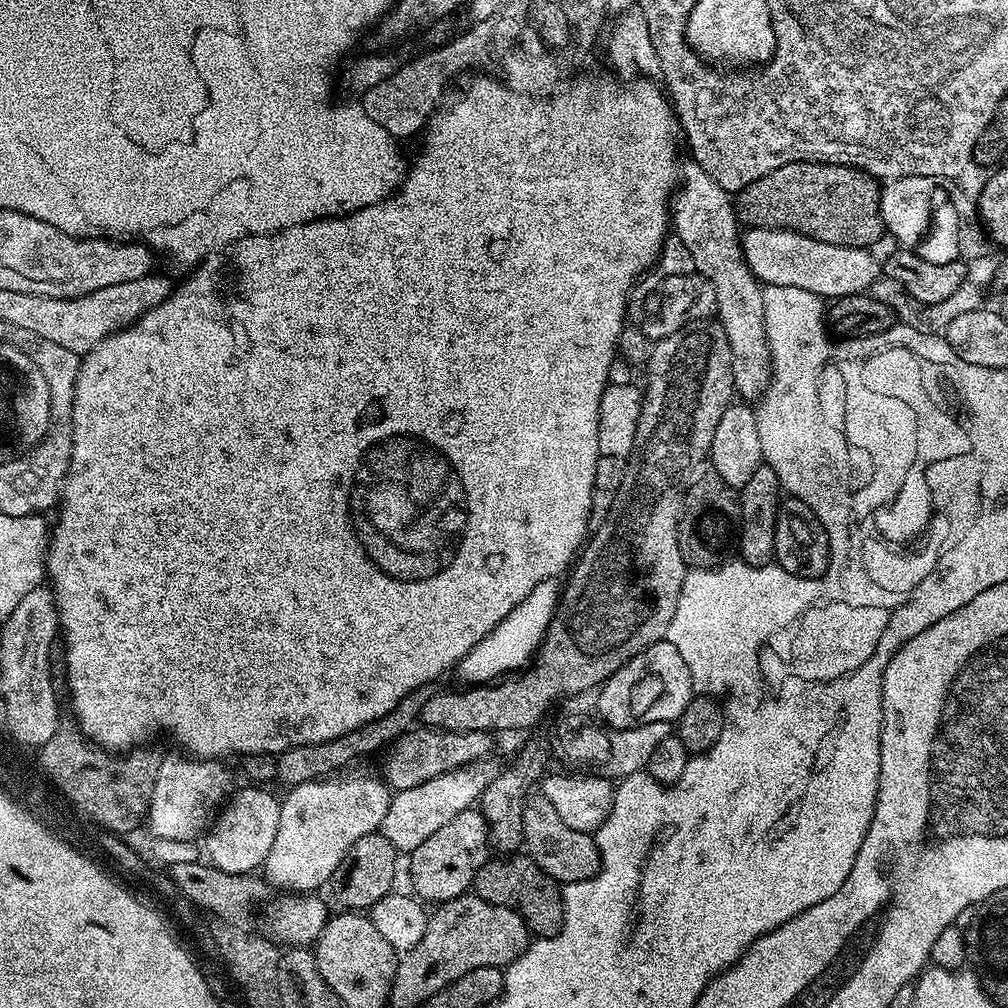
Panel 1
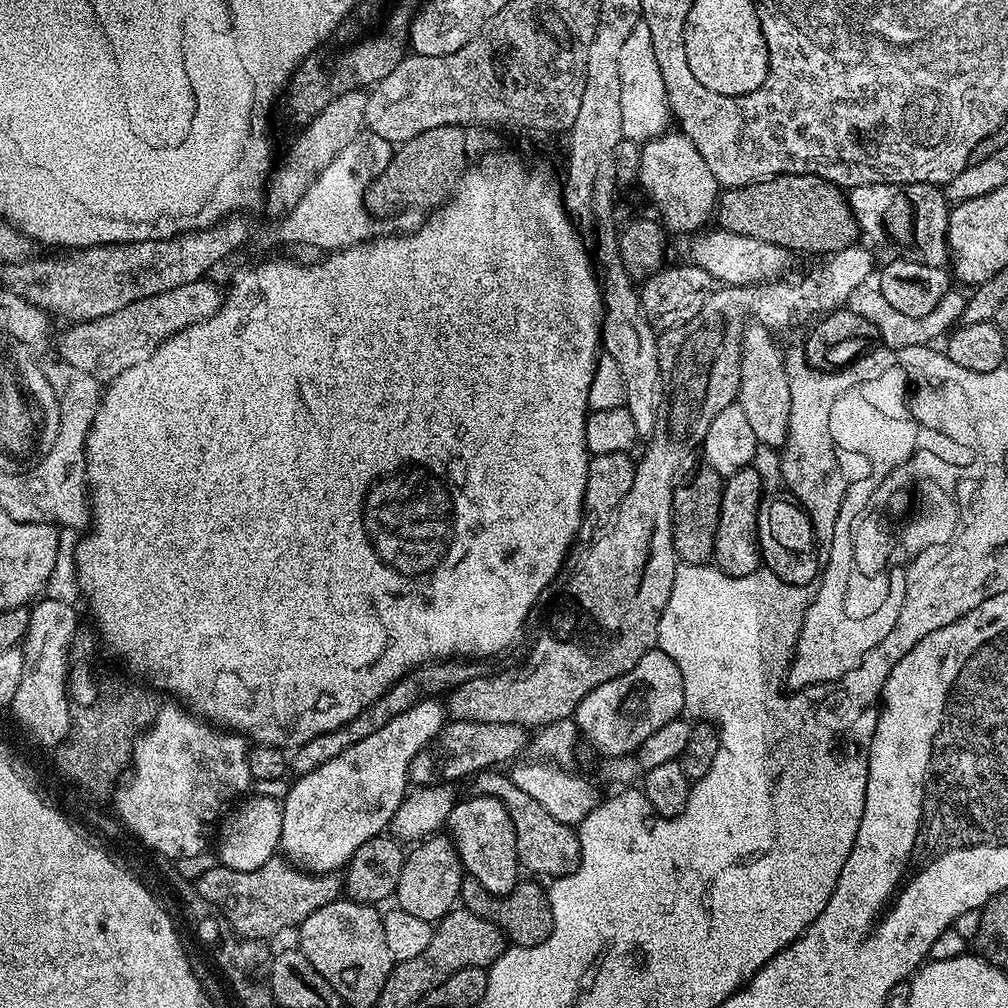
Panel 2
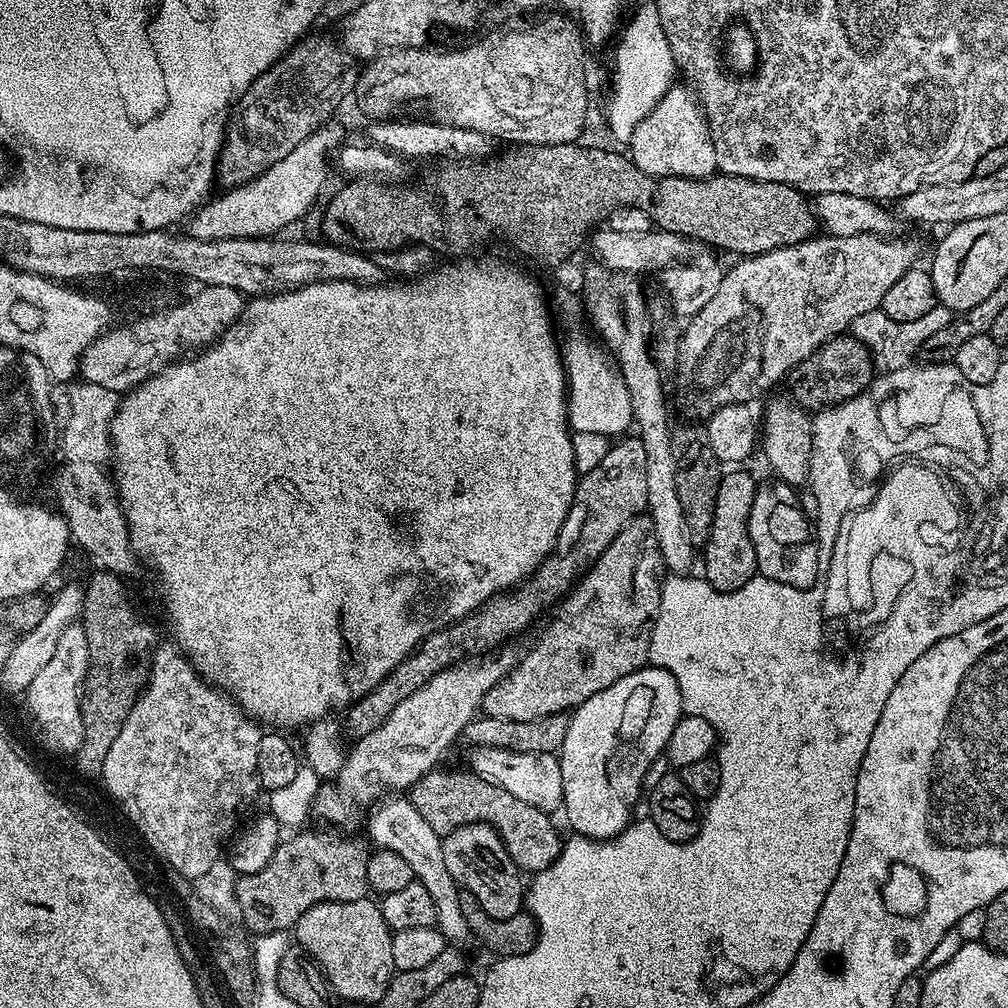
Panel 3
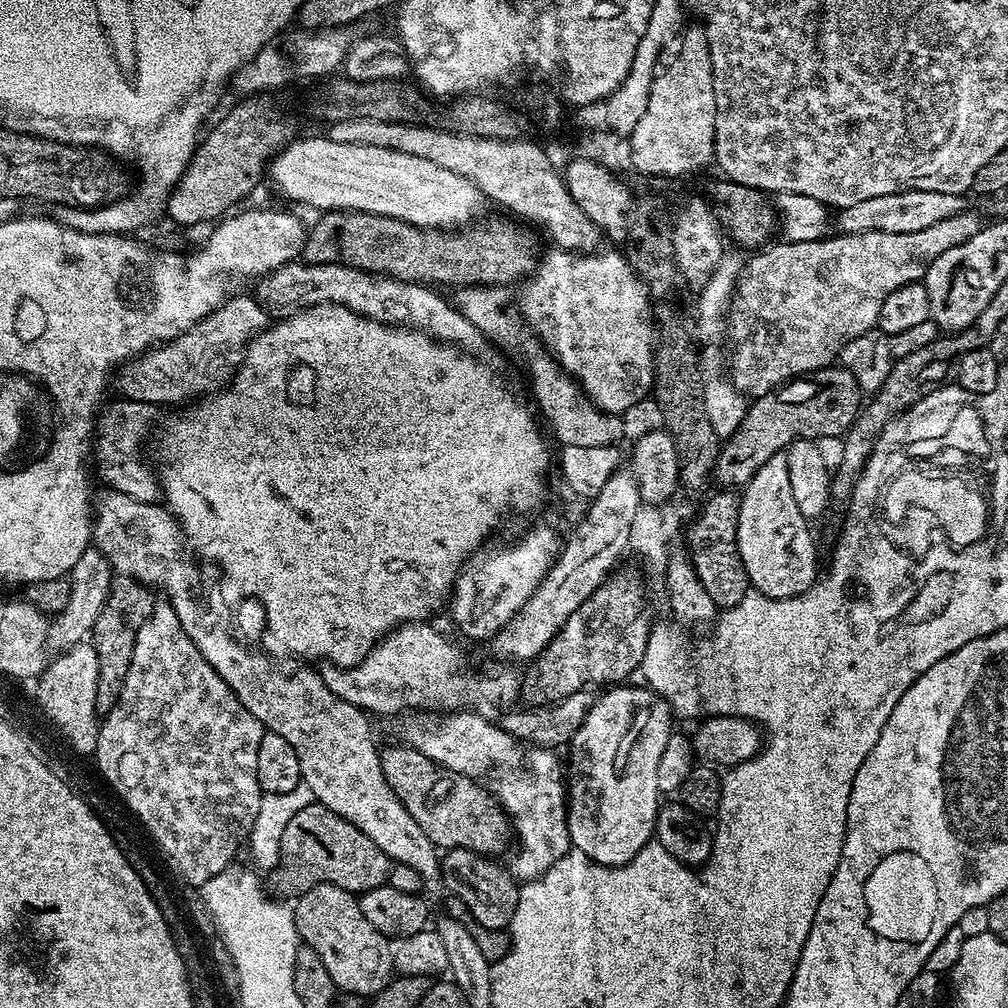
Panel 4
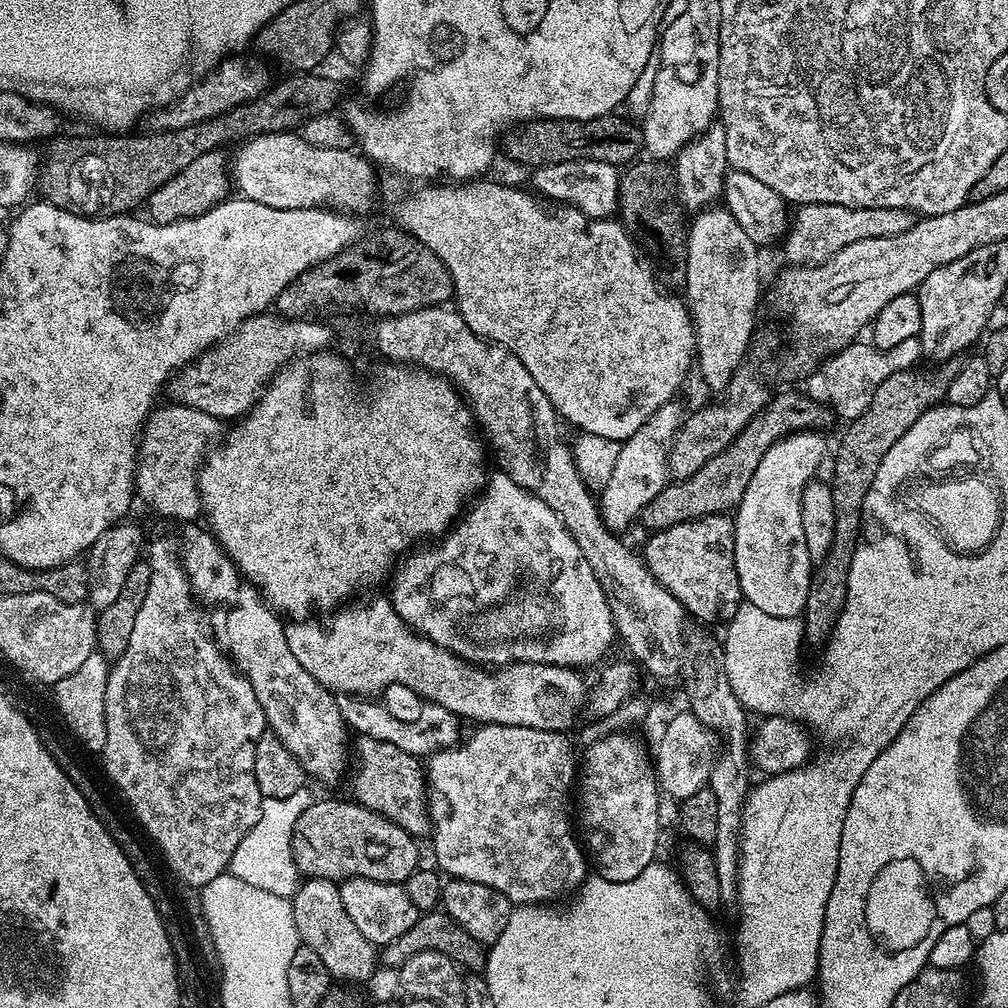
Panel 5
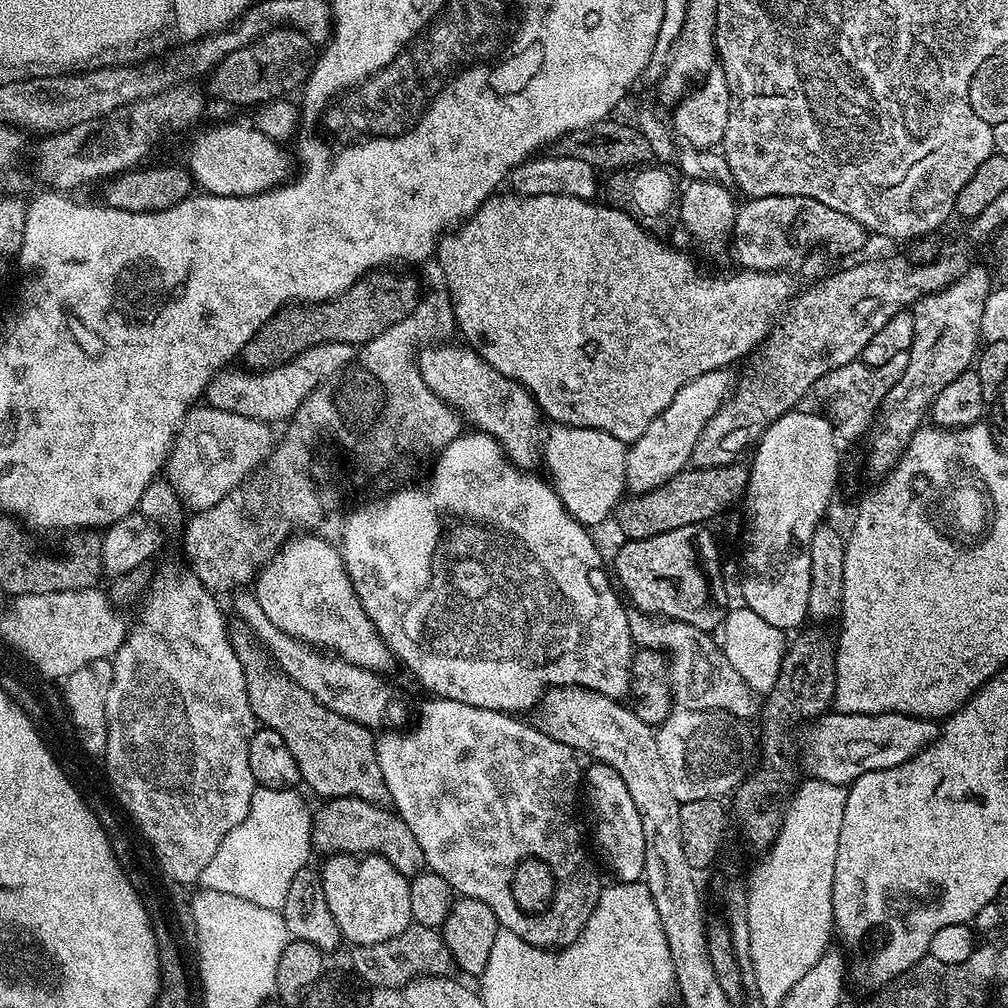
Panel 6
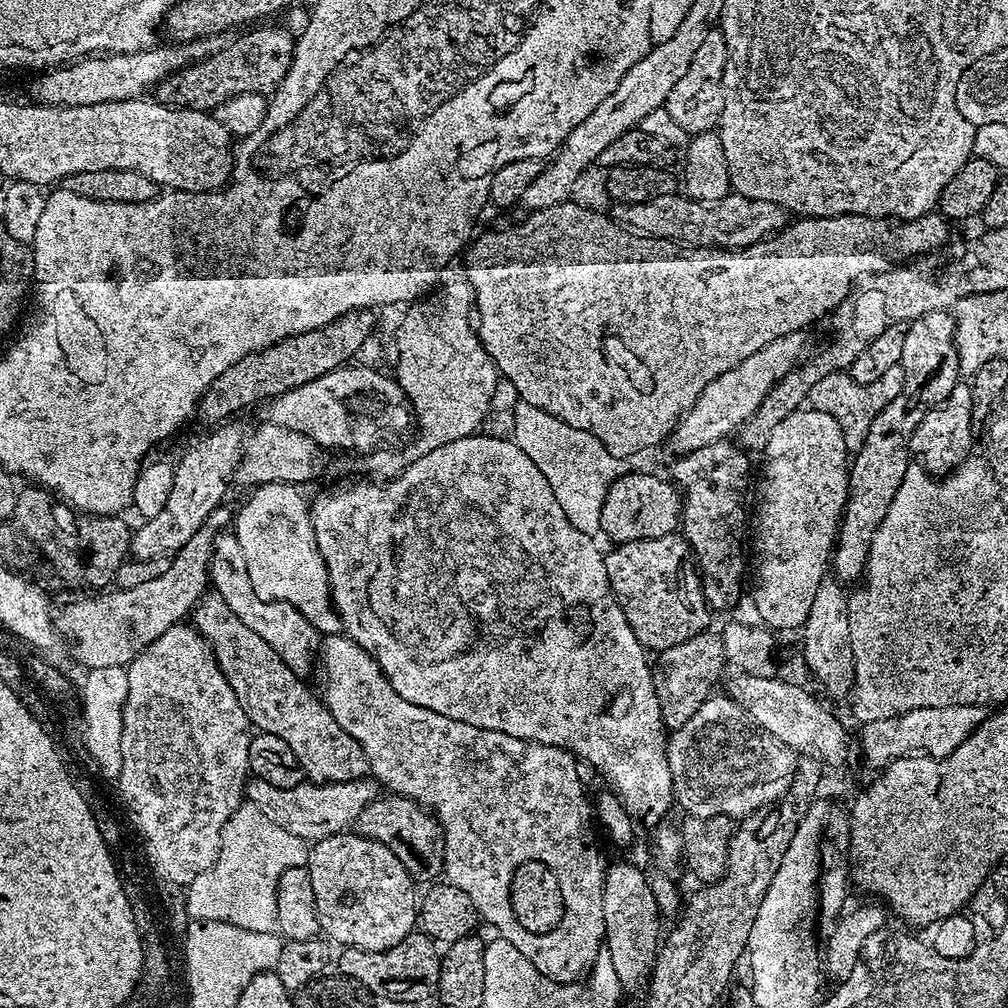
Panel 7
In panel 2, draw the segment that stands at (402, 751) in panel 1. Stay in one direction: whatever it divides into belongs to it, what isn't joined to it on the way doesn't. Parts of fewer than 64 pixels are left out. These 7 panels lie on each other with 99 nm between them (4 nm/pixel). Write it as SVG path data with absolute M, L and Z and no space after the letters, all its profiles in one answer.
M452 720L445 725L434 743L414 758L410 773L411 783L416 786L427 786L437 781L457 782L456 780L462 779L463 776L472 778L497 766L504 766L500 764L511 765L517 758L525 755L529 739L529 729L523 724Z

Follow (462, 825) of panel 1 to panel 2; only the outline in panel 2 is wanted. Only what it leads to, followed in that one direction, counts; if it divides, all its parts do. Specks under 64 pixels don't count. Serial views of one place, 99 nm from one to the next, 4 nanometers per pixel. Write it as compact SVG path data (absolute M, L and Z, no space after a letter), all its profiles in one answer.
M437 834L423 842L417 843L413 852L404 857L402 874L398 874L398 886L394 897L395 907L422 918L439 922L457 907L460 899L460 884L466 875L460 863L456 847L447 835Z

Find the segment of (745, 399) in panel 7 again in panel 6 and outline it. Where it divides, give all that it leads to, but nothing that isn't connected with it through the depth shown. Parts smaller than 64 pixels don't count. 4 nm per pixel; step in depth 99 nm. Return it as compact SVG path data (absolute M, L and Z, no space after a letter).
M728 368L706 371L682 386L666 410L654 418L643 434L629 445L626 460L626 488L629 493L654 490L689 465L694 444L705 429L706 422L735 391L736 376L731 372Z

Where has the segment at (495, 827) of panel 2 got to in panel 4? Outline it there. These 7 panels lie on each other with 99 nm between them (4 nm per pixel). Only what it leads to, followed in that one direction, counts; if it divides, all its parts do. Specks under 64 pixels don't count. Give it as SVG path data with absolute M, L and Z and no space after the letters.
M467 848L449 849L441 857L441 879L470 908L470 914L479 927L503 931L512 923L520 889L516 878L505 867L502 869L492 861L494 860Z

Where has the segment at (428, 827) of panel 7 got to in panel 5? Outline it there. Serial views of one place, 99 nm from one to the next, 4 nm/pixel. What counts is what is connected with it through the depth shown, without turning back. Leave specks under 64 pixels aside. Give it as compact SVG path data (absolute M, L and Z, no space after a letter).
M352 798L313 799L312 804L302 810L302 818L294 822L292 835L292 853L301 877L337 882L357 876L374 882L403 884L422 864L416 844L419 844L417 837Z

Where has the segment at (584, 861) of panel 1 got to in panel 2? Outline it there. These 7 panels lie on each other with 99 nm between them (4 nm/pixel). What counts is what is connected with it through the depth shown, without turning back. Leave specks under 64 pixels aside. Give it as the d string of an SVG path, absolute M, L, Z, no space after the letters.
M489 770L479 773L474 780L474 792L477 796L497 796L505 804L517 835L517 854L521 865L525 869L529 868L536 878L569 876L580 865L580 838L577 829L571 824L558 822L558 818L553 818L551 814L546 814L545 808L535 798L518 790L518 786L514 786L511 779L500 772L503 771Z

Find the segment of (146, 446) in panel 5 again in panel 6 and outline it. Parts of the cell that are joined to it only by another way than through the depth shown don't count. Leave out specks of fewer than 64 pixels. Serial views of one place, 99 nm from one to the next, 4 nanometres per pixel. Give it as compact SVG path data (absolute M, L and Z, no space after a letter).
M207 406L190 409L176 431L172 455L166 463L168 485L176 491L181 505L193 513L204 511L217 505L247 480L272 453L274 438L272 440L272 432L268 428L271 427L263 420L226 410Z

